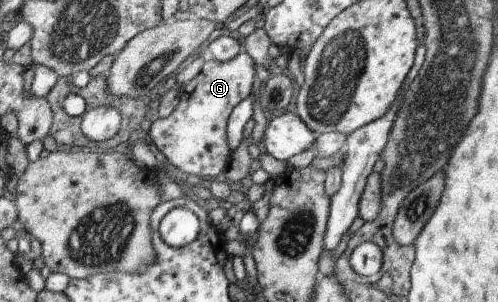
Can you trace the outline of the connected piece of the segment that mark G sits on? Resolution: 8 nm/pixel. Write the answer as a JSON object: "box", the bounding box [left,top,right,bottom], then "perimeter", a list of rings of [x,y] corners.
{"box":[147,49,254,177],"perimeter":[[[243,49],[228,61],[220,61],[220,63],[207,57],[202,61],[200,71],[184,87],[179,87],[177,90],[178,103],[174,110],[167,117],[158,118],[150,123],[147,129],[150,143],[164,155],[164,159],[172,167],[201,177],[216,177],[226,169],[230,156],[226,136],[226,124],[230,111],[242,99],[248,97],[254,74],[254,61]]]}

